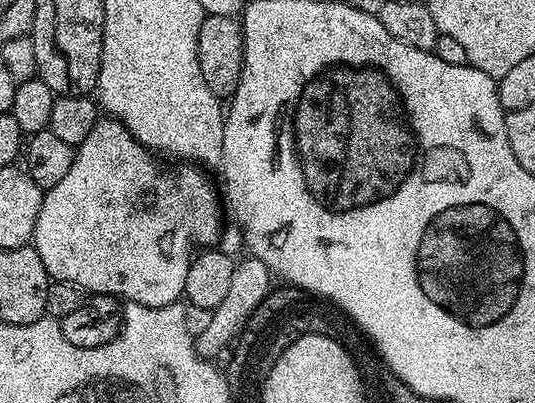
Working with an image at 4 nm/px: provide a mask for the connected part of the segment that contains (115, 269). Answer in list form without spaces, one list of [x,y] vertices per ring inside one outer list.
[[[112,118],[98,119],[97,125],[83,138],[81,144],[76,145],[71,162],[71,170],[55,186],[51,186],[42,195],[39,206],[39,218],[35,222],[35,230],[31,241],[32,247],[37,249],[39,258],[43,258],[43,266],[47,266],[50,277],[53,280],[62,280],[73,284],[89,294],[100,294],[103,296],[115,296],[130,304],[142,304],[158,308],[168,304],[176,304],[184,297],[185,283],[187,282],[187,270],[193,261],[195,249],[198,246],[213,246],[220,241],[223,231],[221,224],[221,208],[223,212],[223,200],[219,195],[219,188],[212,184],[204,176],[202,169],[197,166],[173,166],[177,168],[161,168],[162,161],[158,159],[149,149],[144,148],[129,131],[124,128],[118,120]]]

